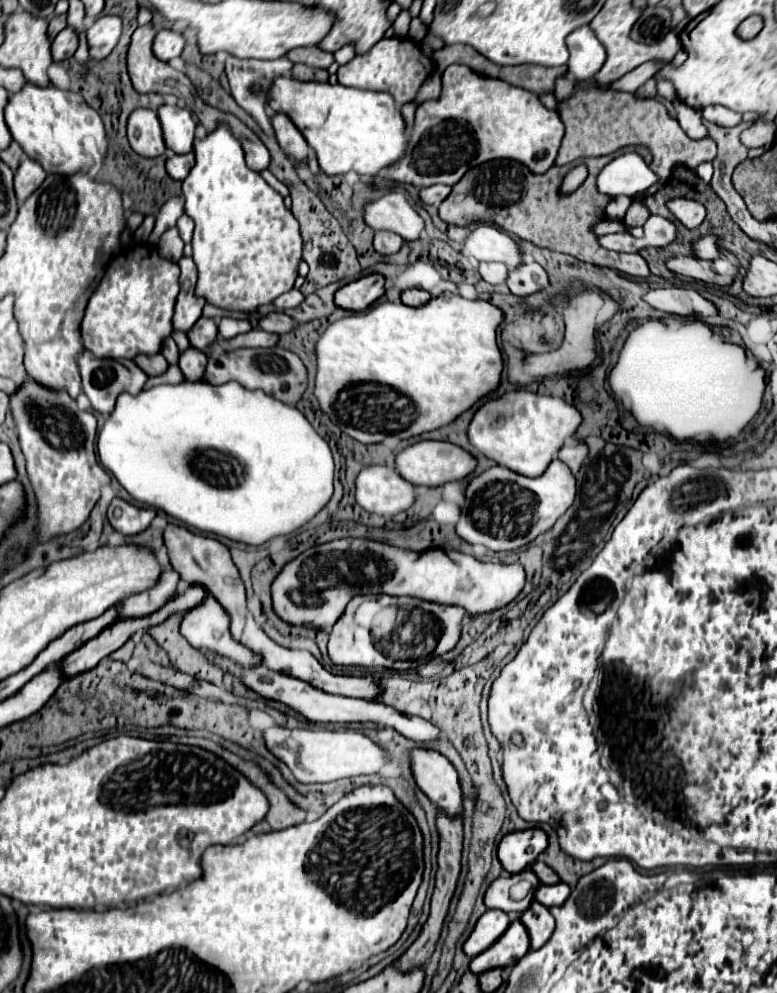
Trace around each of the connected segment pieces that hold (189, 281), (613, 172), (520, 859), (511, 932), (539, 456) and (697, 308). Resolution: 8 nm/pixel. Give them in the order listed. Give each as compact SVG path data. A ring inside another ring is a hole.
M181 257L179 261L181 269L181 291L175 303L175 315L173 315L173 327L179 331L189 331L195 321L201 317L205 299L195 297L195 283L197 283L197 267L191 257Z
M637 153L619 155L609 165L605 165L597 177L599 193L609 197L635 197L649 189L653 183L657 183L657 175Z
M541 829L513 831L499 843L497 857L507 873L519 873L527 869L547 847L547 835Z
M513 921L507 933L503 933L503 937L495 941L495 945L491 945L489 949L485 949L483 953L471 959L469 971L475 975L481 975L483 971L515 965L527 951L529 951L527 929L521 925L521 921Z
M513 391L499 399L489 399L475 413L469 425L469 441L497 465L525 477L539 477L555 459L565 439L577 431L579 423L581 413L563 399L529 391Z
M655 289L645 295L645 301L661 311L681 315L681 317L711 317L717 315L717 307L699 295L695 289Z

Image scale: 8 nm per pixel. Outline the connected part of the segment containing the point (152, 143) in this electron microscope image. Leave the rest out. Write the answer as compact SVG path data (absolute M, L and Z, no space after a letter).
M135 109L129 115L127 139L131 149L143 157L159 157L165 153L161 123L153 109Z

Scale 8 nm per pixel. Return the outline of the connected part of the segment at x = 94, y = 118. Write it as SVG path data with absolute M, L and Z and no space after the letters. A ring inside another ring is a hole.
M25 83L19 93L9 97L5 107L5 123L25 155L33 161L39 161L47 173L71 175L91 169L95 165L91 155L93 147L99 149L101 157L107 155L107 135L99 113L73 91L61 91L53 85L37 87Z

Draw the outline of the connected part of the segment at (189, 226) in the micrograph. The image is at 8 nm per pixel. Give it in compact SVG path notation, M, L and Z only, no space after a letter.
M187 215L179 217L179 221L177 221L177 229L179 229L181 239L183 239L185 243L191 243L191 235L193 235L193 219L187 217Z

